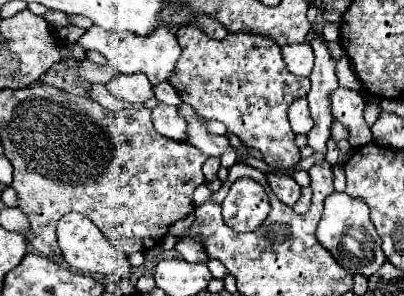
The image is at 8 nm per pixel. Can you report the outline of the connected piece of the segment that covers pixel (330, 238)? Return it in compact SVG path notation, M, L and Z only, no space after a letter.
M333 192L325 200L325 210L317 228L319 244L331 252L331 256L349 272L349 274L375 274L385 262L385 254L381 250L381 238L369 220L369 206L359 198L351 198L345 192Z

